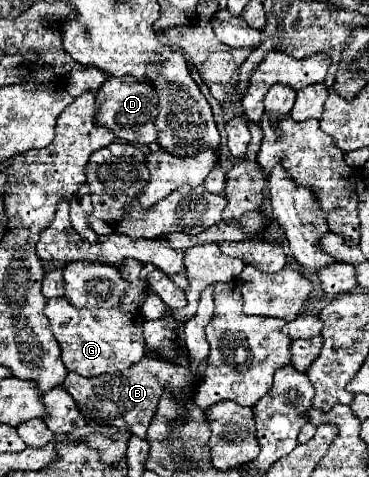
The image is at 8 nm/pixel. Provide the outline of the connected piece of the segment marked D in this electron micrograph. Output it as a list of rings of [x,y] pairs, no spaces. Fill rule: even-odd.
[[[108,77],[96,95],[96,125],[108,127],[116,139],[132,141],[134,145],[146,147],[158,139],[156,125],[152,123],[158,113],[158,97],[152,85],[140,83],[134,77]]]

